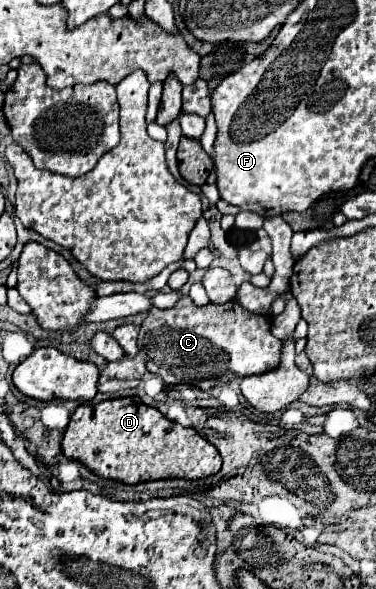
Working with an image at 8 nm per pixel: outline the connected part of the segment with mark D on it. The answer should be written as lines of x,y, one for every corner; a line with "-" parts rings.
135,396
77,406
63,434
61,450
97,476
123,484
168,478
197,480
221,470
221,454
213,444
193,428
167,420
159,410
145,406

